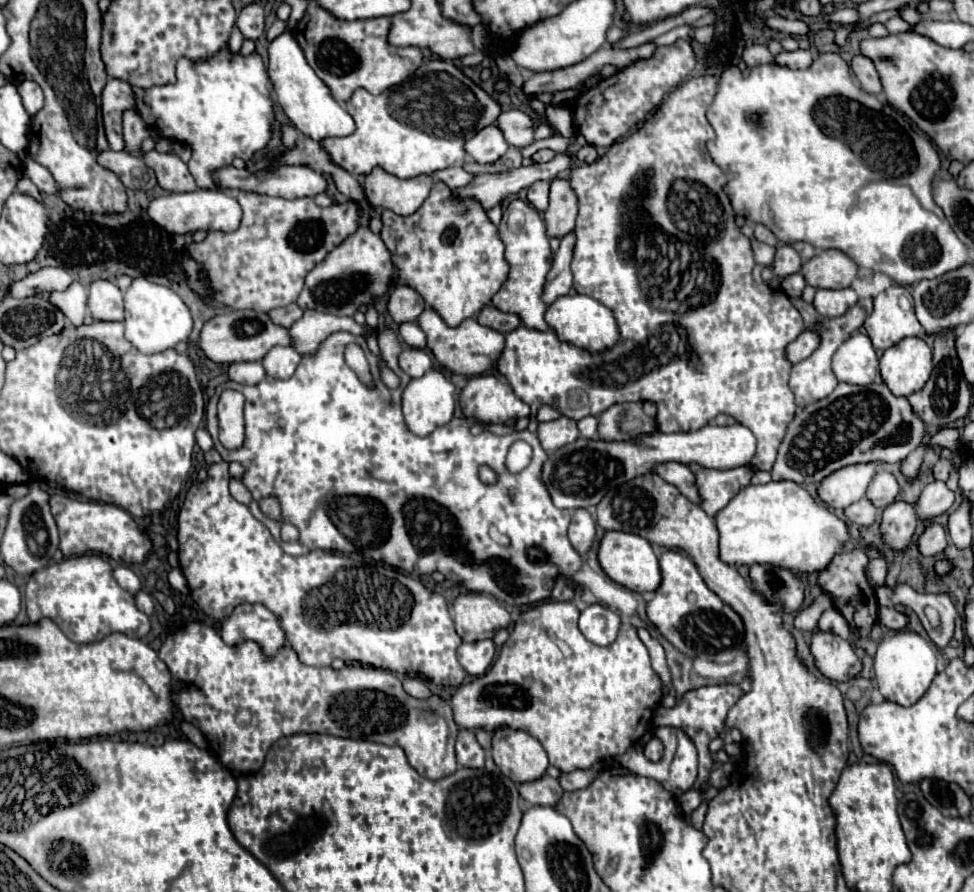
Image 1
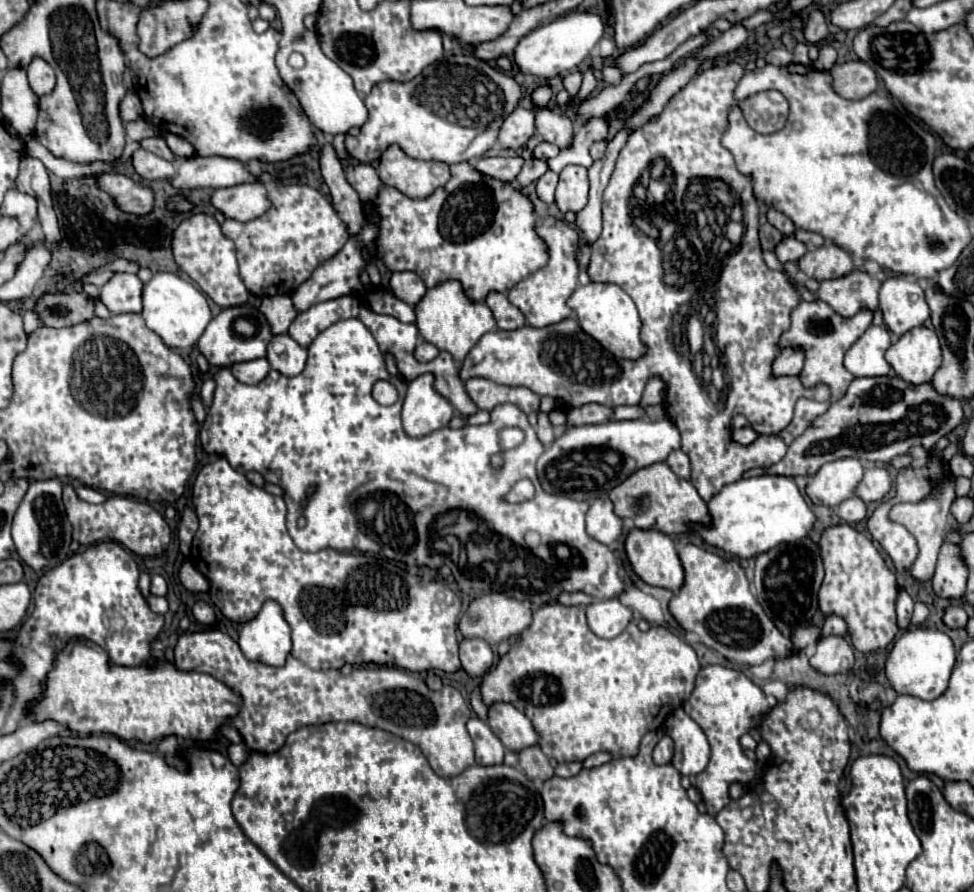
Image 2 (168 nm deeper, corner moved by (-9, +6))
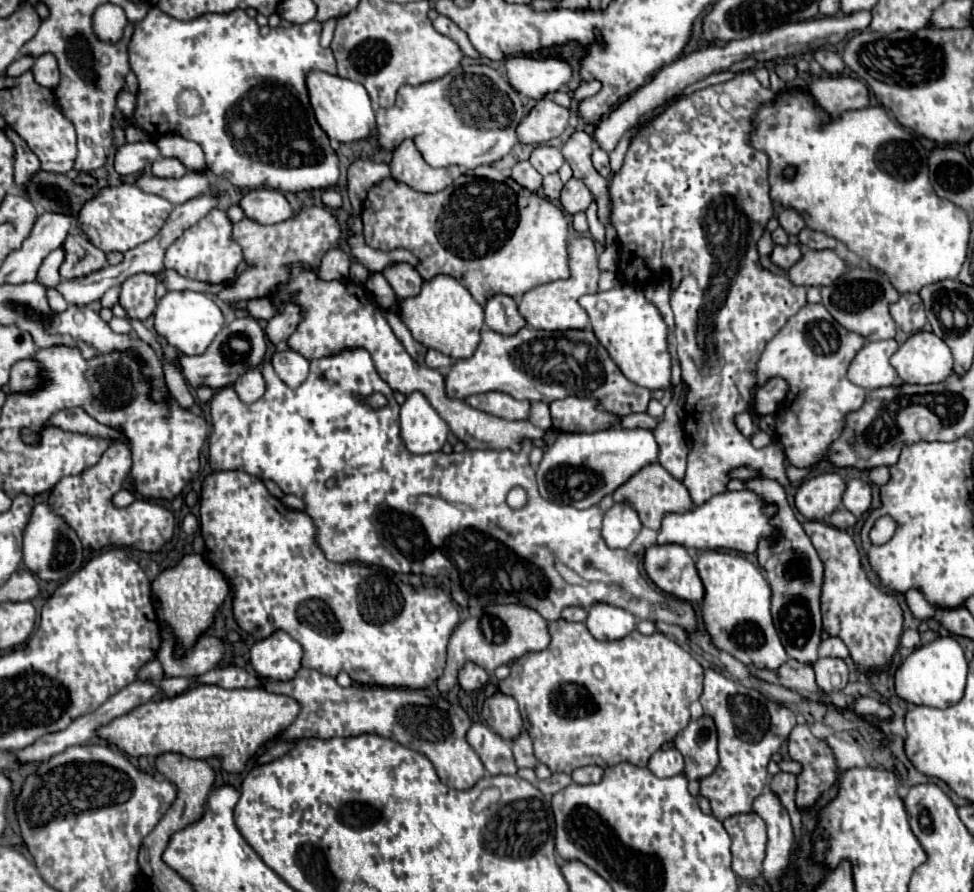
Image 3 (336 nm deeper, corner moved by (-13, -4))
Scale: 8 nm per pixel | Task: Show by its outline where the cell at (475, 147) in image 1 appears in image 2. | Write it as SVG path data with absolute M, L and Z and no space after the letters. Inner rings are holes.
M516 107L514 113L510 113L500 129L498 143L502 147L522 147L532 135L536 133L536 123L534 123L534 109L524 109Z

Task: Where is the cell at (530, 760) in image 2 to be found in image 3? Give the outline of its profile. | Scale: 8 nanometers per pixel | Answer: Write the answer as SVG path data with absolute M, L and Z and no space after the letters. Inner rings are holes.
M526 731L512 741L512 751L514 751L514 759L516 759L516 765L518 767L534 769L538 765L538 759L534 757L532 741L530 741L530 737L528 737Z

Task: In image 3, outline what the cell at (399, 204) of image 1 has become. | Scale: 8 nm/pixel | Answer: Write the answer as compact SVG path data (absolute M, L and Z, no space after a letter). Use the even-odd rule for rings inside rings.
M404 141L392 155L390 161L390 177L398 183L406 183L414 191L420 193L438 193L452 185L454 179L460 177L458 167L434 169L422 161L422 155L414 147L412 141Z

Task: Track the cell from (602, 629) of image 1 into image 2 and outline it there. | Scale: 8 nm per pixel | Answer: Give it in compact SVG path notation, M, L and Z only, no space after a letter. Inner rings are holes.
M604 599L594 601L586 607L588 627L604 639L612 639L620 635L632 619L632 611L620 603L620 599Z

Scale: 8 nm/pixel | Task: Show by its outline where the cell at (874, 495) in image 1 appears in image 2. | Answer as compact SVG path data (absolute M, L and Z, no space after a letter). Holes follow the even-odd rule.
M866 467L866 475L862 477L862 483L858 483L854 495L864 503L882 501L890 491L890 483L890 475L884 467Z

